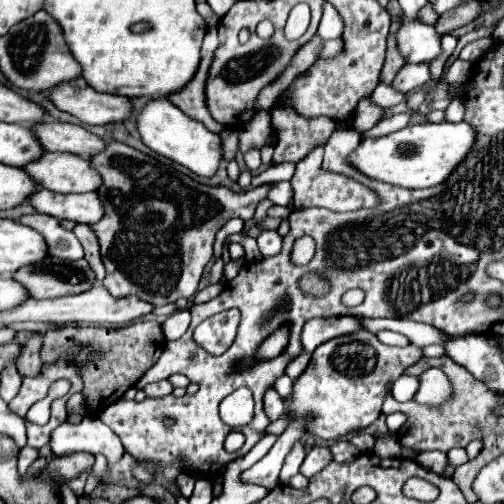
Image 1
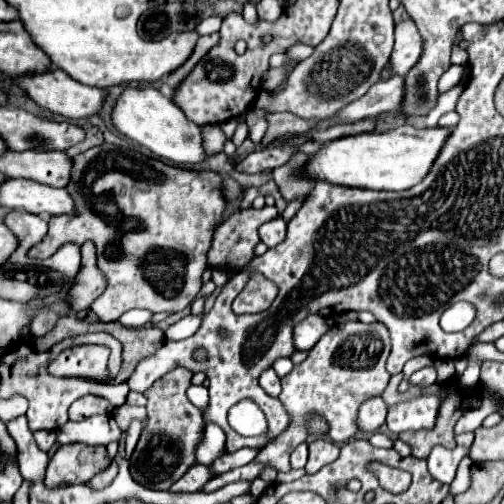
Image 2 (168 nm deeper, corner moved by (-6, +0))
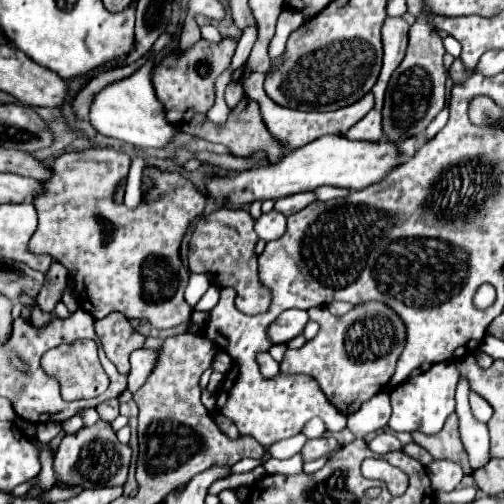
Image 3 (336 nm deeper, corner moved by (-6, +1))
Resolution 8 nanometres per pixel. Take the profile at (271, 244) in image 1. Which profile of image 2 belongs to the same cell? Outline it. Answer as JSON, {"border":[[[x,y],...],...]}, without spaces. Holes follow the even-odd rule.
{"border":[[[274,219],[274,221],[268,221],[260,227],[260,239],[262,243],[266,243],[270,249],[280,245],[286,237],[286,223],[284,219]]]}

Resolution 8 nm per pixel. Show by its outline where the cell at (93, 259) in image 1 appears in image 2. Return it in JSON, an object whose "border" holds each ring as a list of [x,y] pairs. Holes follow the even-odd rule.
{"border":[[[86,241],[82,245],[82,275],[78,275],[78,287],[68,293],[70,301],[74,303],[74,313],[90,309],[94,299],[104,293],[106,285],[106,275],[98,269],[96,263],[96,247],[92,241]]]}

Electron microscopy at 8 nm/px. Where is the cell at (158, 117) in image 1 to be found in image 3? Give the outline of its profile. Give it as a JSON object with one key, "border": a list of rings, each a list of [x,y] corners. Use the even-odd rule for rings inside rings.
{"border":[[[148,60],[132,76],[112,82],[112,84],[104,86],[98,94],[94,94],[88,118],[90,118],[90,124],[102,136],[116,138],[116,140],[122,140],[136,148],[146,150],[146,148],[164,148],[168,144],[168,140],[172,140],[172,136],[178,132],[178,128],[166,120],[162,104],[158,102],[158,98],[154,94],[150,70],[152,70],[152,62]]]}

